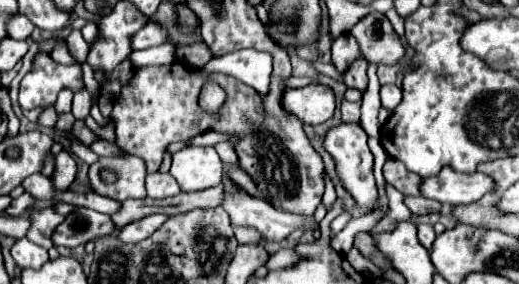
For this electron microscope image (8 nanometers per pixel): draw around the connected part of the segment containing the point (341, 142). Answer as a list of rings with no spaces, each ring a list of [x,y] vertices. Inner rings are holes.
[[[341,123],[327,131],[323,147],[331,155],[337,177],[339,177],[341,185],[345,187],[345,191],[355,199],[355,203],[359,207],[367,209],[367,213],[373,213],[379,209],[379,189],[377,189],[375,177],[373,177],[373,153],[367,147],[367,139],[369,137],[359,123]]]

